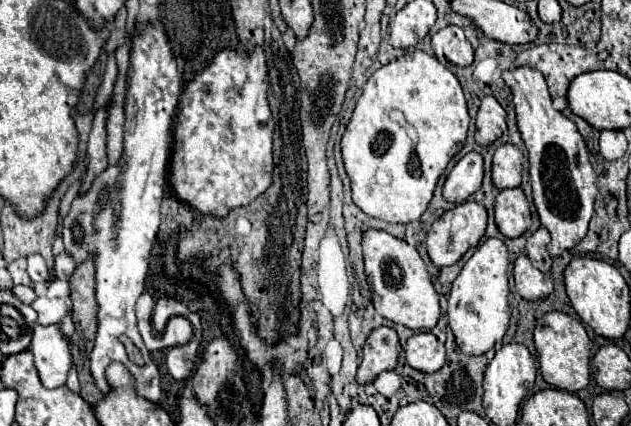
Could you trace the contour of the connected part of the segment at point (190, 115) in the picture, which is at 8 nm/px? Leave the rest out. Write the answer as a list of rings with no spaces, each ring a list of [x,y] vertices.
[[[222,52],[216,54],[214,62],[200,72],[184,90],[184,94],[180,96],[180,114],[178,114],[178,124],[176,124],[176,134],[174,134],[174,150],[176,150],[176,160],[172,160],[172,186],[174,192],[178,196],[180,202],[196,208],[198,212],[210,212],[218,218],[224,218],[228,214],[228,210],[244,206],[248,202],[252,202],[256,196],[260,196],[268,186],[270,186],[270,178],[272,178],[272,130],[274,130],[274,120],[270,114],[270,106],[268,106],[268,98],[266,98],[266,90],[268,90],[268,78],[248,78],[246,74],[222,74]]]

